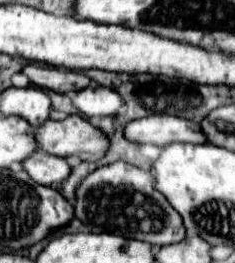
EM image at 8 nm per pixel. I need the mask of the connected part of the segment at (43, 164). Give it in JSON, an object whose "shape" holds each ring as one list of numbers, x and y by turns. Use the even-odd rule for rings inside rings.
{"shape":[[44,150,34,152,26,162,24,168,30,172,30,178,44,186,62,184,70,176,70,164,64,158,50,156]]}

